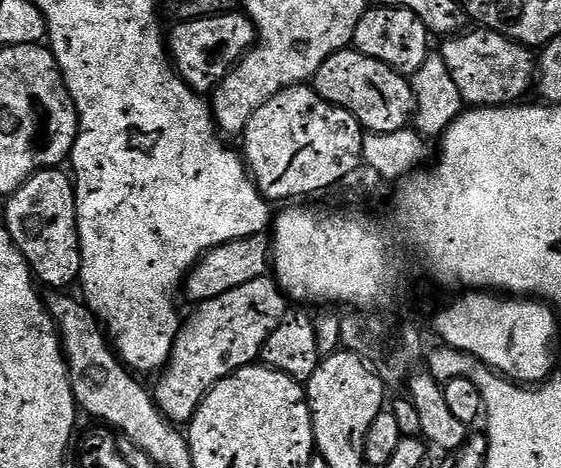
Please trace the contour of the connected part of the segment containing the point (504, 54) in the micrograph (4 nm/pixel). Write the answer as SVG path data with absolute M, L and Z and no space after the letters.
M474 28L478 30L470 30L465 34L465 32L459 32L453 36L447 37L445 39L446 42L440 47L440 53L442 59L444 60L444 64L448 64L448 72L452 76L452 80L456 83L456 88L460 88L460 96L462 97L463 103L467 107L473 108L476 106L508 106L514 103L517 103L519 100L525 99L522 98L525 96L529 90L532 90L532 87L536 82L536 54L533 49L529 46L522 46L518 42L513 42L511 38L505 38L503 34L497 34L494 30L488 30L485 28Z

